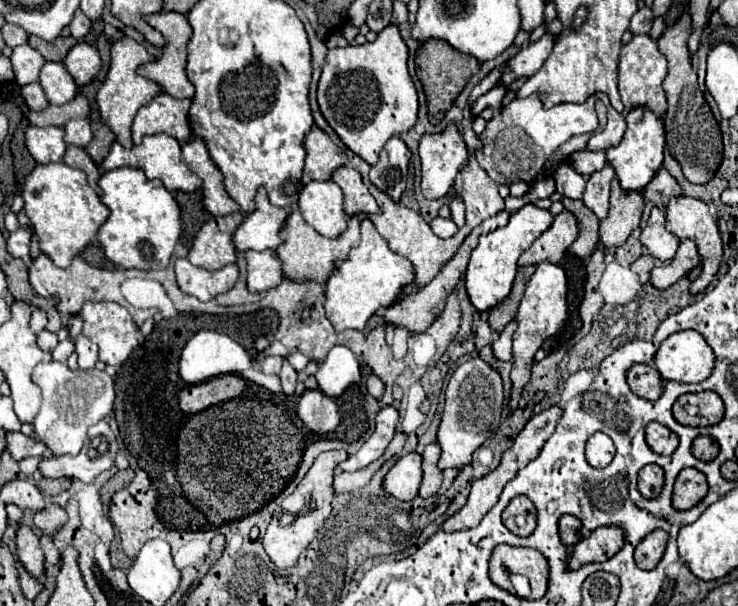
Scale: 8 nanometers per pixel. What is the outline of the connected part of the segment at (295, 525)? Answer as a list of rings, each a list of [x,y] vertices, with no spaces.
[[[322,452],[312,468],[308,470],[308,474],[300,480],[298,488],[274,510],[274,516],[268,524],[266,536],[264,536],[264,550],[268,552],[270,560],[276,564],[276,568],[292,568],[298,562],[298,556],[302,550],[308,548],[308,544],[314,540],[318,528],[324,524],[324,520],[330,516],[330,502],[332,502],[332,472],[334,468],[346,460],[348,454],[346,452]]]

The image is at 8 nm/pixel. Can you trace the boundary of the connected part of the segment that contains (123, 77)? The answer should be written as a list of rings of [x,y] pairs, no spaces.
[[[122,36],[122,38],[110,42],[110,56],[112,56],[112,64],[110,64],[106,80],[102,82],[102,86],[96,94],[96,102],[100,108],[102,122],[116,134],[116,142],[120,142],[124,148],[130,148],[132,146],[130,128],[132,128],[132,120],[134,120],[138,108],[146,106],[156,94],[160,94],[160,86],[156,82],[136,74],[136,68],[140,64],[152,62],[154,56],[150,56],[142,44],[138,44],[136,40],[132,40],[128,36]]]

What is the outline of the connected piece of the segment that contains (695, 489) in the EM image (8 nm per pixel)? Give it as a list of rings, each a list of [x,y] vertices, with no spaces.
[[[684,468],[676,482],[674,482],[674,492],[672,492],[672,506],[676,510],[688,510],[696,506],[708,492],[708,482],[704,474],[696,468]]]

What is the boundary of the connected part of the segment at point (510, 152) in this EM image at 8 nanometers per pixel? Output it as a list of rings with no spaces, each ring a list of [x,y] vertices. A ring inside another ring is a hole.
[[[532,94],[526,100],[512,100],[488,122],[486,132],[480,136],[484,146],[476,154],[476,160],[496,184],[528,184],[534,178],[544,176],[544,164],[558,146],[562,146],[574,134],[591,133],[597,129],[599,121],[595,111],[596,99],[594,95],[582,104],[562,103],[550,110],[542,108],[538,94]]]

